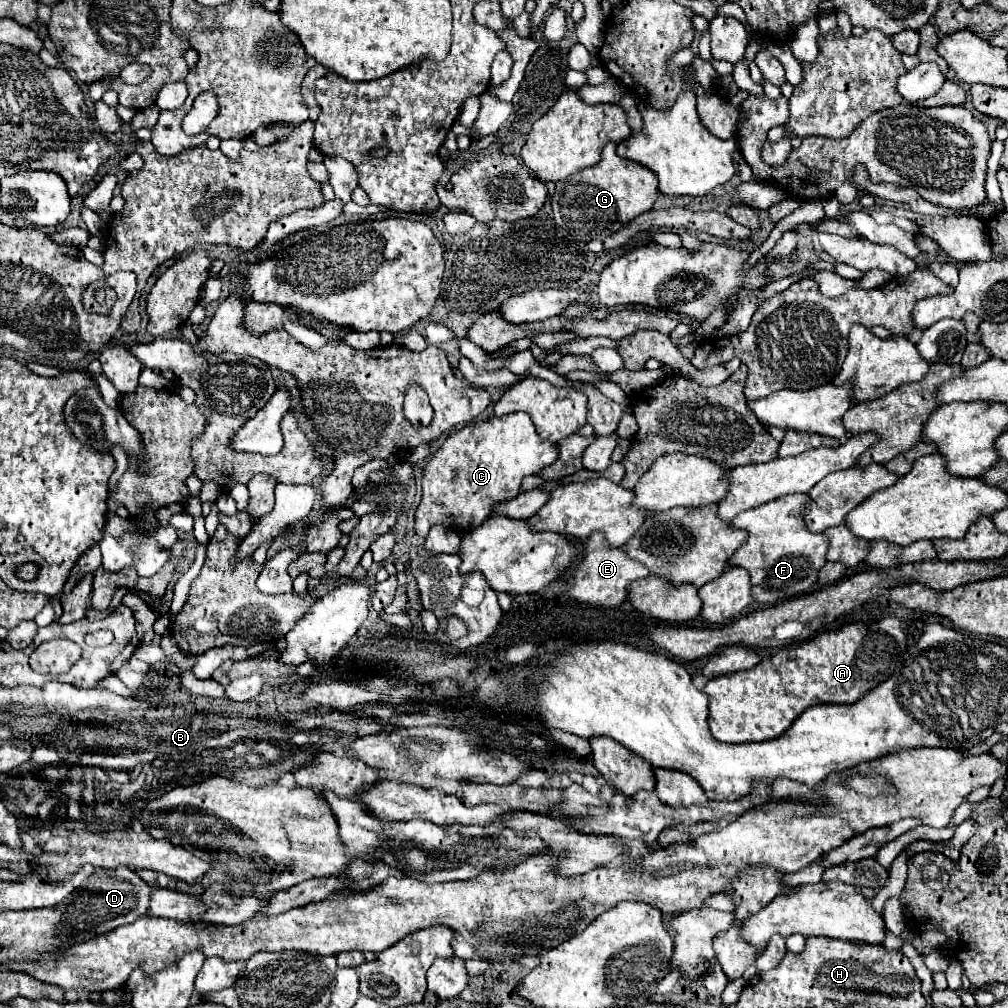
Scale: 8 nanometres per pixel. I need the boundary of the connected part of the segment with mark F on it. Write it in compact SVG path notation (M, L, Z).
M786 495L764 503L756 509L748 509L732 521L736 529L746 529L750 533L748 541L734 553L730 565L744 567L752 577L752 595L756 603L776 605L792 597L806 595L816 587L818 571L826 563L828 537L812 533L804 523L804 513L808 509L808 495Z

